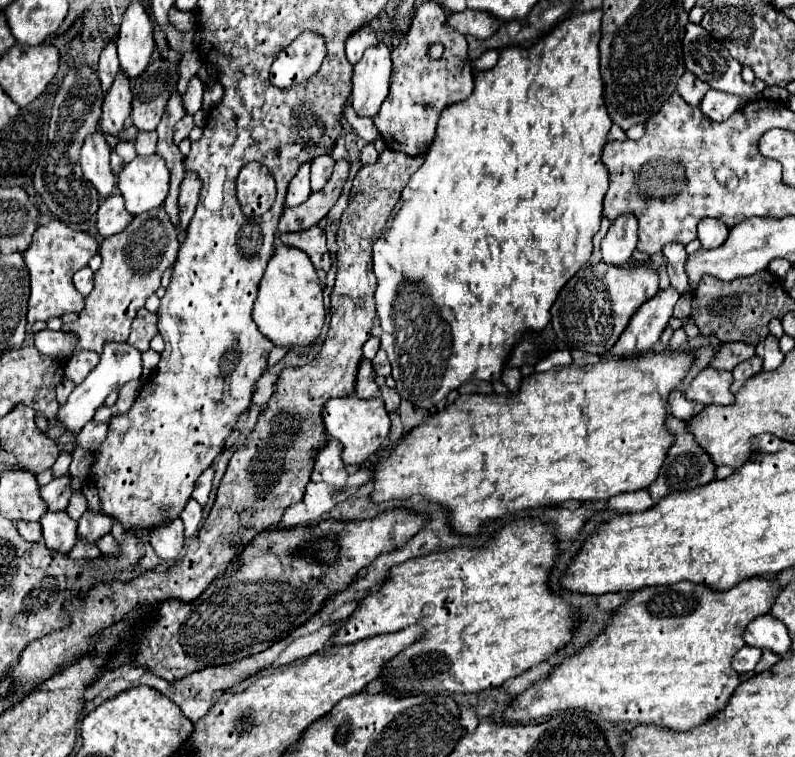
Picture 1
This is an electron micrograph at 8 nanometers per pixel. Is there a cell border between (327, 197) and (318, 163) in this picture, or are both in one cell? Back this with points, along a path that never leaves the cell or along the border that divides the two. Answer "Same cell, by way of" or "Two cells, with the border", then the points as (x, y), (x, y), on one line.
Two cells, with the border (312, 192), (321, 191), (321, 189), (323, 189), (323, 187), (329, 182), (329, 179), (332, 177), (336, 162)

